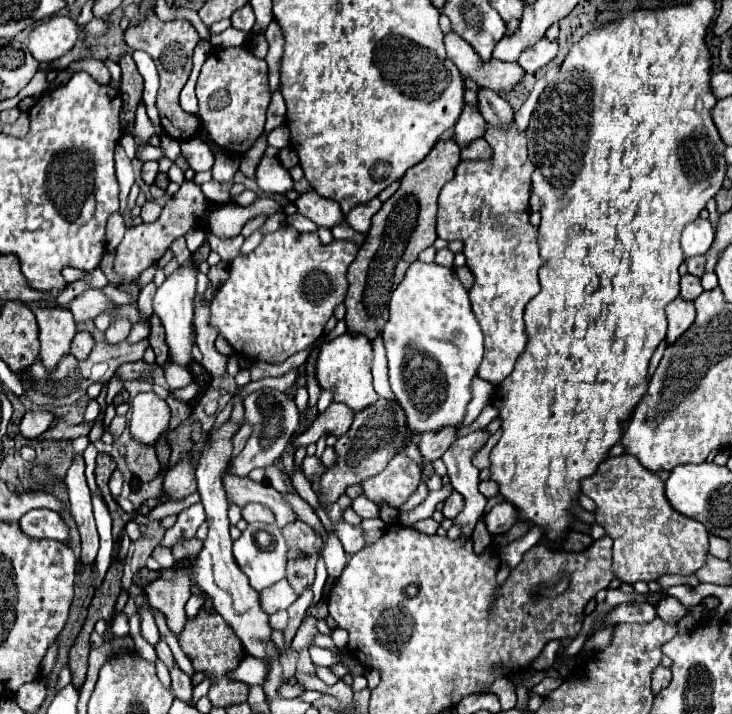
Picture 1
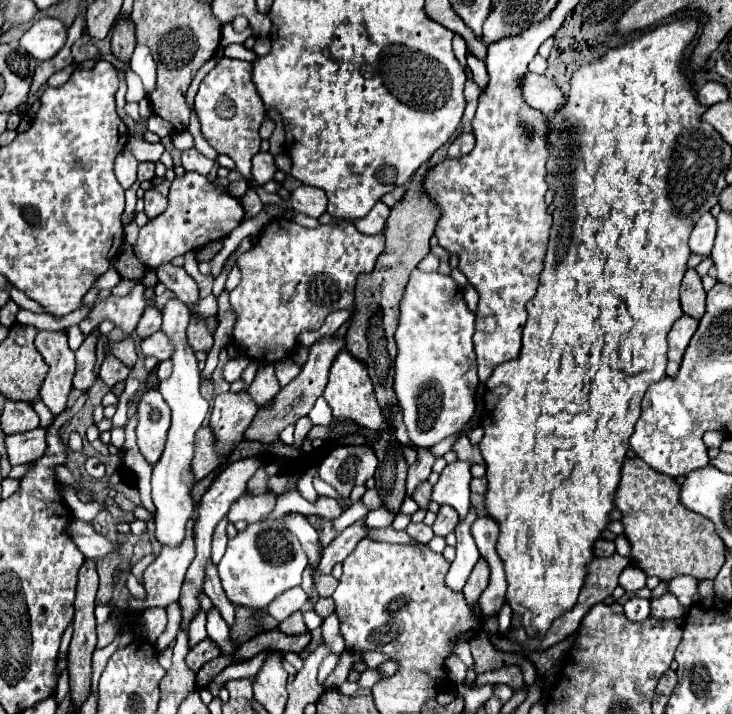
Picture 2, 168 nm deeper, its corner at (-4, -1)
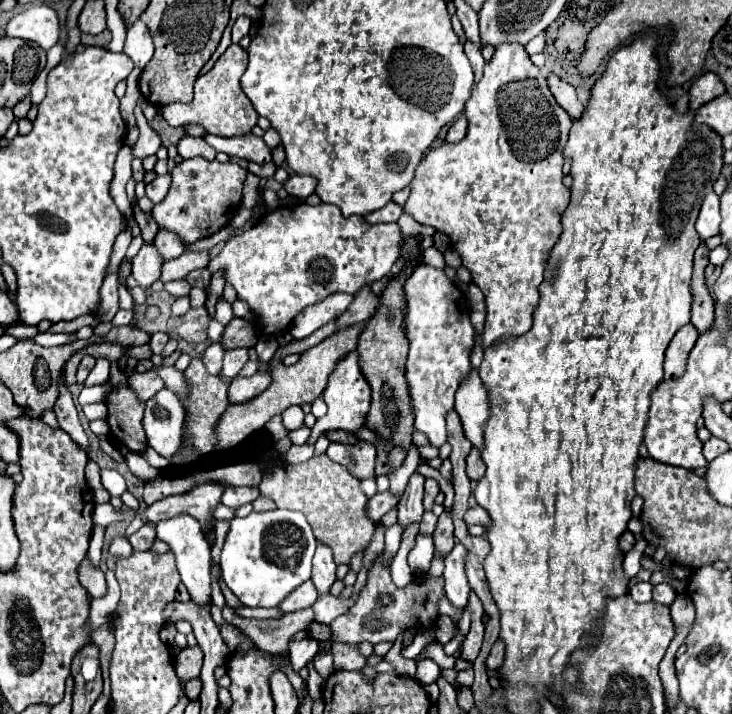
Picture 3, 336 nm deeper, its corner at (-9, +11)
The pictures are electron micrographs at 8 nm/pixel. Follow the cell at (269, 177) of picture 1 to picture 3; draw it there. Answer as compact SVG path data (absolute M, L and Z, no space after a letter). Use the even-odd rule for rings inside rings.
M206 134L204 140L216 148L216 152L224 152L230 158L242 158L248 162L256 164L266 164L272 162L272 150L266 146L266 142L254 134L244 134L236 138L222 138L222 136L212 136Z

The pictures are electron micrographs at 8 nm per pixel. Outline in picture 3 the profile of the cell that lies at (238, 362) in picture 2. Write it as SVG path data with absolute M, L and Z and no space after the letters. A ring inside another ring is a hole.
M210 344L202 354L202 362L210 374L218 374L222 370L222 358L224 358L224 348L220 344Z

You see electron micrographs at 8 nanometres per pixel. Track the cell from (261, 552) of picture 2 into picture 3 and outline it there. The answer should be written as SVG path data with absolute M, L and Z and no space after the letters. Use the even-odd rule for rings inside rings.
M272 510L272 512L250 512L244 518L234 518L226 536L220 568L226 586L238 596L242 606L248 608L278 608L280 602L310 578L312 556L316 550L316 538L308 520L296 510Z

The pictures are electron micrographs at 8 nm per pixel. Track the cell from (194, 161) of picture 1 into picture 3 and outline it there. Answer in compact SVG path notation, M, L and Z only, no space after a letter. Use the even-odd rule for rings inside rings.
M184 136L180 142L178 142L178 154L182 158L194 158L194 156L202 156L206 160L212 160L216 156L216 150L206 144L204 138L192 138L192 136Z

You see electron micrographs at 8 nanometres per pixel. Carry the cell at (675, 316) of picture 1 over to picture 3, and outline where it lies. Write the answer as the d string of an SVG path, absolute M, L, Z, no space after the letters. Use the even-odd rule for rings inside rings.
M692 324L680 328L674 334L674 338L666 350L666 360L664 360L664 378L666 380L680 378L686 372L686 360L688 360L690 350L694 348L696 340L698 340L698 332L696 332L696 328L692 328Z

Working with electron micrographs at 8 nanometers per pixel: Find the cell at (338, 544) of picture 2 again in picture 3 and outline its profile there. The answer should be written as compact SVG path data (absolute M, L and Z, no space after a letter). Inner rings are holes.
M390 490L380 492L380 494L376 494L374 498L368 500L368 516L370 516L374 522L380 522L380 518L382 518L386 512L390 512L392 508L396 508L398 502L400 502L400 496L392 494Z

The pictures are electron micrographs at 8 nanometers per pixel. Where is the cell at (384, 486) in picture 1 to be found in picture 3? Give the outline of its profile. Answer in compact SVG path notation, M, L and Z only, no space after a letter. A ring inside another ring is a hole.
M428 478L428 480L424 482L424 508L426 508L426 510L432 510L432 506L434 506L434 498L436 498L438 492L440 492L438 482L432 480L432 478Z

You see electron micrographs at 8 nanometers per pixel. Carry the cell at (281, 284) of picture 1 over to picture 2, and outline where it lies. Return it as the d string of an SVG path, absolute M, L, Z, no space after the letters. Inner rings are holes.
M283 216L273 218L267 232L237 260L241 282L231 290L231 310L235 314L233 340L257 364L289 358L299 344L301 332L319 330L333 310L353 308L355 278L361 272L373 270L383 244L383 234L361 234L351 222L311 230Z

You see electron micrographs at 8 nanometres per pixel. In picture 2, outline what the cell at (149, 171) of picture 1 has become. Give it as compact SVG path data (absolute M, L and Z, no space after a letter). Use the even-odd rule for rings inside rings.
M141 162L139 164L139 172L137 172L137 180L153 180L155 178L155 164L153 162Z

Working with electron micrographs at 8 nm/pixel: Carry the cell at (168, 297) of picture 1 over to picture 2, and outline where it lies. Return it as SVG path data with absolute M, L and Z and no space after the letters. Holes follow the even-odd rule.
M169 298L165 308L163 308L163 332L169 336L171 344L175 346L171 362L173 362L173 374L169 380L163 380L159 386L159 392L167 400L171 408L171 428L167 436L165 450L159 458L159 462L153 466L153 476L151 476L151 486L153 486L153 504L157 508L155 512L155 526L157 526L157 540L161 544L177 546L185 538L185 522L193 518L193 506L195 502L191 500L191 490L195 486L195 478L191 474L191 458L193 458L193 438L195 432L201 428L207 412L209 412L209 402L201 396L201 378L199 378L199 362L195 358L195 350L191 348L187 340L187 328L191 320L191 310L179 300L179 298Z

